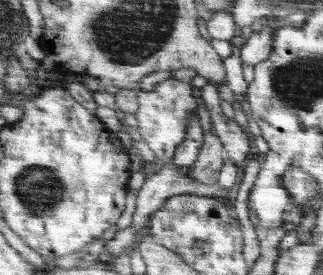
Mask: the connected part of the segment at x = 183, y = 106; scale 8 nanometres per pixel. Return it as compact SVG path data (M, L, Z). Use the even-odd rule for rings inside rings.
M170 77L157 85L153 91L138 92L136 119L138 131L147 147L153 151L156 161L165 163L174 157L178 146L185 141L191 113L197 113L199 102L193 96L193 84Z

